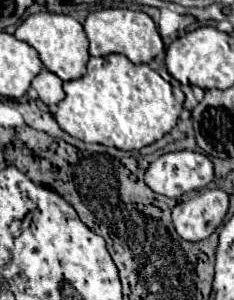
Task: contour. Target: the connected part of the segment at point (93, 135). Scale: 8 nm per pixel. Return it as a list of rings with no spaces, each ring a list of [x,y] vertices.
[[[122,54],[90,58],[86,76],[64,82],[66,98],[54,114],[58,126],[74,138],[114,146],[118,150],[142,150],[168,134],[182,112],[184,92],[166,82],[148,64],[132,64]]]

